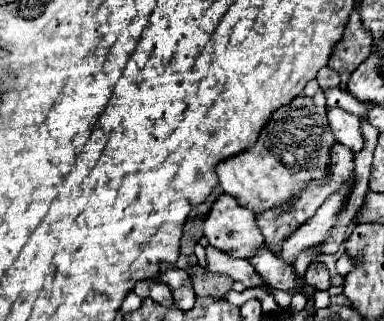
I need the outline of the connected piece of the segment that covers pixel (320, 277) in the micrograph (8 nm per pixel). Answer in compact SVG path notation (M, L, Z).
M312 262L312 264L306 268L304 282L310 284L310 286L314 286L316 290L328 290L328 288L330 288L328 268L326 268L322 262Z

